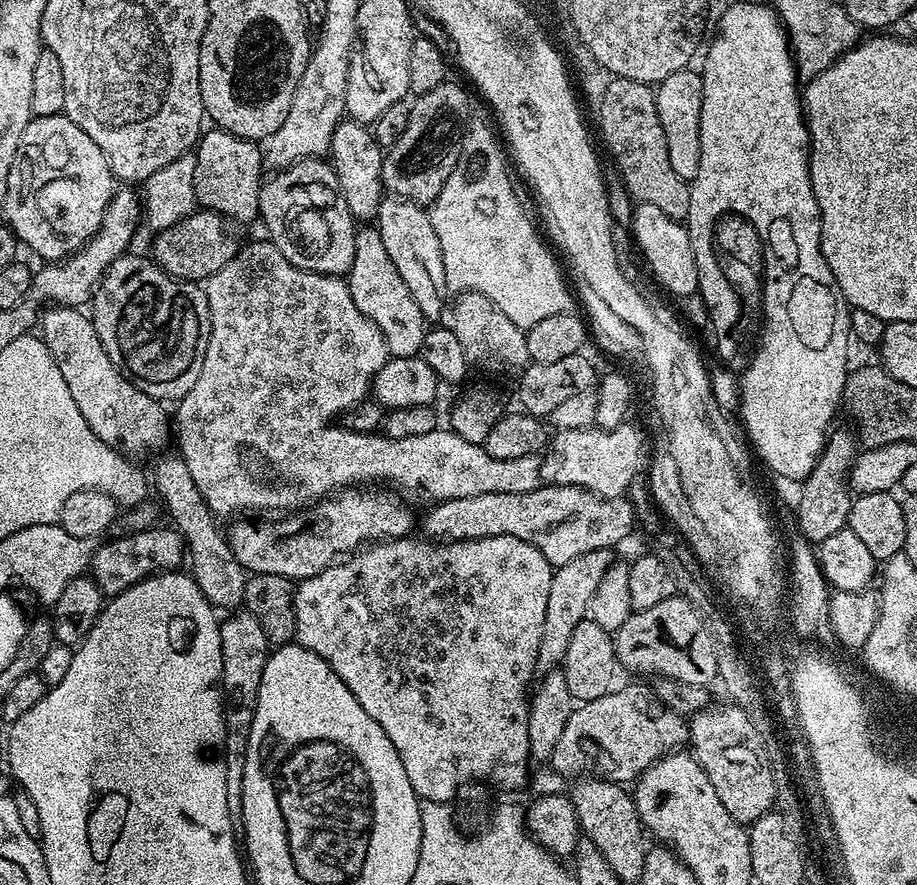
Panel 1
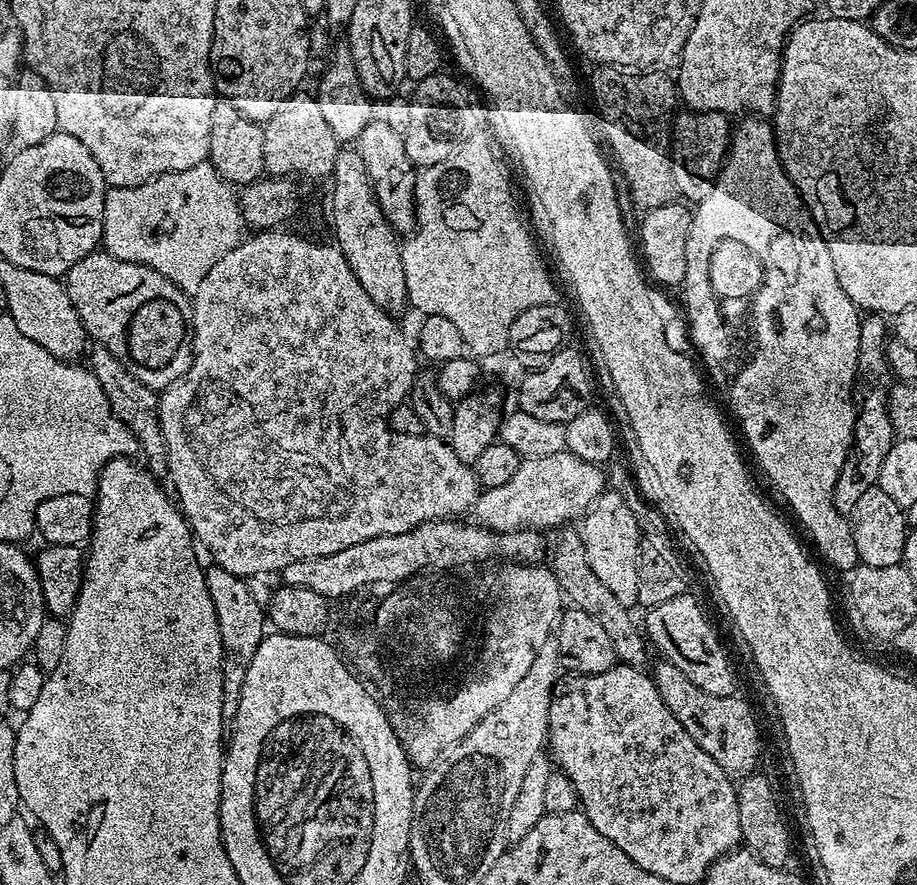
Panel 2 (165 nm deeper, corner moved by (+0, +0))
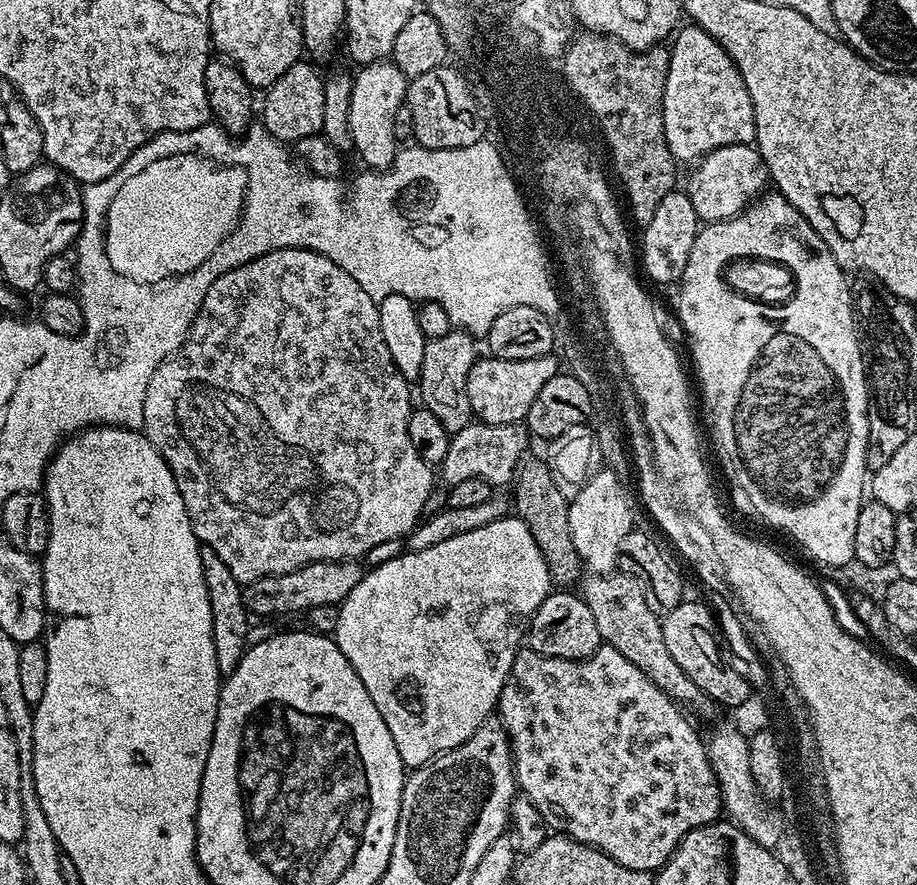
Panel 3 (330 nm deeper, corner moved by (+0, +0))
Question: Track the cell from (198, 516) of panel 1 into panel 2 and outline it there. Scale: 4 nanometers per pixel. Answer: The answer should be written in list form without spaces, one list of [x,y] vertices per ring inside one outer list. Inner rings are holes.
[[[99,346],[93,349],[93,352],[91,349],[87,353],[86,360],[89,360],[87,363],[90,365],[90,371],[98,378],[104,396],[110,402],[110,410],[114,410],[114,414],[134,434],[139,451],[144,451],[144,456],[148,459],[147,471],[157,478],[163,477],[168,470],[168,455],[160,430],[157,393],[138,382],[138,378],[134,378],[134,374],[130,374],[130,370],[126,370],[126,366],[122,366],[122,362],[118,362],[118,358],[110,354],[110,350]]]

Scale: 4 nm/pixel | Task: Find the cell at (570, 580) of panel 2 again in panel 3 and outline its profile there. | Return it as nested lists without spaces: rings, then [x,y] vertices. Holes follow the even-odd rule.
[[[525,459],[516,469],[515,484],[515,515],[519,516],[522,522],[526,522],[530,534],[534,534],[534,542],[538,542],[538,550],[542,550],[542,558],[546,558],[546,566],[552,575],[553,585],[572,586],[572,583],[575,585],[581,579],[582,565],[578,550],[574,550],[574,538],[570,538],[569,497],[562,494],[543,459]]]

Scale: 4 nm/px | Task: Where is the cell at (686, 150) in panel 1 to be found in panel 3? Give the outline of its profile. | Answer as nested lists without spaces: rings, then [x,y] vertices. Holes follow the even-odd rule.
[[[731,144],[706,154],[695,165],[686,191],[697,221],[729,220],[744,211],[769,187],[768,171],[759,150],[752,144]]]

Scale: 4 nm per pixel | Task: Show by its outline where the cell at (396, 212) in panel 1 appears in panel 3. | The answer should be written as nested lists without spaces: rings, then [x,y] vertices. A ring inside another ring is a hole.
[[[377,62],[374,64],[363,65],[359,69],[360,73],[355,73],[352,82],[352,93],[350,94],[350,134],[352,135],[352,147],[354,149],[355,155],[360,155],[360,160],[364,163],[363,167],[368,170],[383,170],[389,168],[394,162],[396,153],[398,151],[398,141],[394,138],[394,114],[398,114],[398,106],[402,106],[406,103],[406,97],[408,95],[408,81],[409,77],[402,74],[402,70],[398,70],[395,64],[391,62]]]

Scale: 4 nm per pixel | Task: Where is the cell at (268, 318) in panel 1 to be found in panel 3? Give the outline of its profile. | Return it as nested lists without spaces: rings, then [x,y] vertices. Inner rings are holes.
[[[279,248],[273,252],[262,254],[250,262],[230,270],[226,274],[222,274],[216,279],[214,286],[210,286],[210,290],[206,290],[206,298],[190,326],[188,339],[184,341],[182,347],[174,355],[163,360],[154,370],[154,374],[150,378],[150,386],[146,386],[146,406],[142,406],[142,418],[144,419],[142,431],[144,437],[155,446],[158,454],[162,454],[166,466],[170,466],[170,470],[174,474],[174,482],[178,482],[178,490],[182,494],[182,502],[186,502],[186,514],[190,518],[190,526],[194,530],[197,540],[200,541],[203,547],[214,550],[214,554],[218,554],[218,558],[222,558],[222,562],[226,562],[226,566],[230,566],[230,574],[234,574],[234,578],[242,586],[250,585],[255,580],[261,580],[267,576],[277,576],[278,574],[293,572],[302,567],[303,564],[313,564],[319,560],[351,560],[353,558],[361,558],[360,556],[374,551],[375,548],[382,547],[383,544],[390,543],[391,540],[398,539],[399,536],[400,539],[407,537],[408,533],[417,524],[421,523],[422,515],[420,516],[420,511],[427,506],[428,499],[432,496],[432,472],[434,476],[434,468],[433,465],[426,463],[420,457],[418,450],[414,450],[414,442],[410,442],[408,419],[414,407],[413,401],[387,400],[384,396],[364,396],[363,390],[356,388],[356,376],[392,376],[394,383],[401,385],[405,383],[403,374],[396,371],[394,362],[390,358],[390,350],[386,350],[386,342],[382,338],[379,303],[372,300],[370,294],[366,294],[366,290],[362,290],[362,286],[358,286],[358,282],[354,282],[354,278],[350,278],[350,274],[346,274],[346,270],[342,270],[334,262],[330,262],[330,258],[305,248]]]

